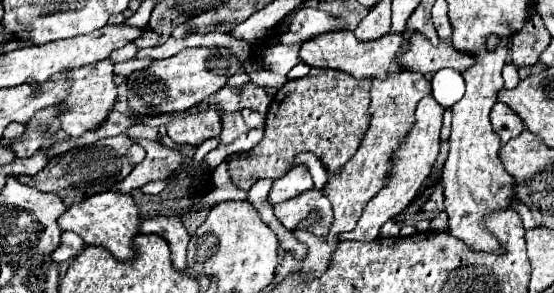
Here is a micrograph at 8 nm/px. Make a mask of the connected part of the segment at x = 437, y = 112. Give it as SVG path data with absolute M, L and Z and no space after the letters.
M422 98L416 108L416 124L412 132L406 136L404 144L396 150L392 158L392 170L390 170L390 182L368 202L368 206L362 212L362 218L358 220L356 228L352 232L344 232L342 240L360 240L370 242L378 238L378 232L384 222L392 220L396 214L400 214L416 196L422 182L430 176L432 166L440 152L440 128L442 128L442 114L444 108L434 98Z

